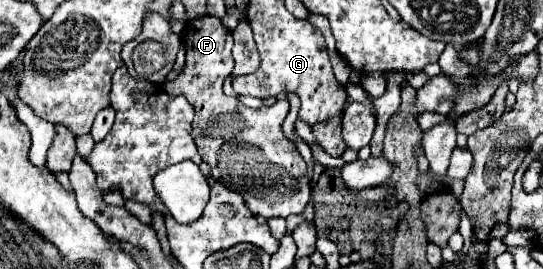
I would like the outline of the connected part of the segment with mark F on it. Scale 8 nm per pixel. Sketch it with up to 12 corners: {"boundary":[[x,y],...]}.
{"boundary":[[188,20],[186,66],[164,82],[194,106],[214,180],[256,216],[300,214],[306,162],[282,134],[288,102],[222,92],[232,32]]}

